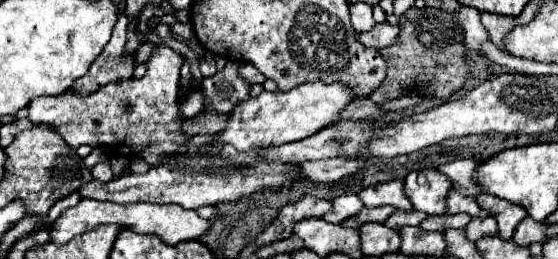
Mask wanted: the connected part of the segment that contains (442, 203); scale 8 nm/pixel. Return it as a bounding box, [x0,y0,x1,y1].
[404,169,452,215]

